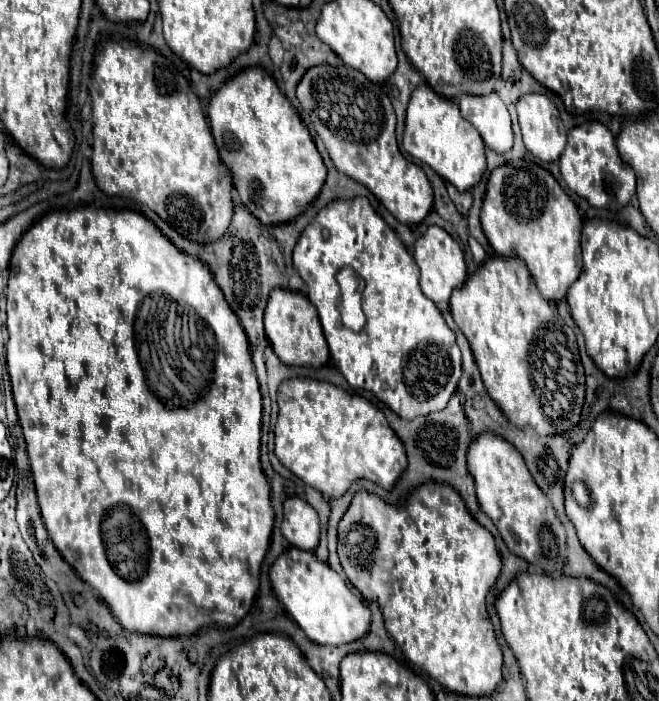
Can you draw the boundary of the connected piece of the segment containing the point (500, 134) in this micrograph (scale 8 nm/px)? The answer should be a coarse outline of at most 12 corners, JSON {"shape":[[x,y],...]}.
{"shape":[[463,94],[463,118],[489,150],[513,148],[511,116],[497,94]]}

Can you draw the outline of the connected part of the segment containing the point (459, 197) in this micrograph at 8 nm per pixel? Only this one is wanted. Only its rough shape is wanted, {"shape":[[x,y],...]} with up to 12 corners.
{"shape":[[447,184],[451,202],[457,212],[467,218],[471,192],[459,192],[453,184]]}

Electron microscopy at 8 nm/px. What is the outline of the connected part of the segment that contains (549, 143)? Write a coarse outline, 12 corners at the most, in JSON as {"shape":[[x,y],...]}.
{"shape":[[543,94],[517,102],[525,148],[557,162],[567,130]]}

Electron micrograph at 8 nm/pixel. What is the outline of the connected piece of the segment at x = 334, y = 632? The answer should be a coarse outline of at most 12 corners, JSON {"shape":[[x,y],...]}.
{"shape":[[313,552],[271,566],[277,598],[313,642],[369,632],[371,612]]}

